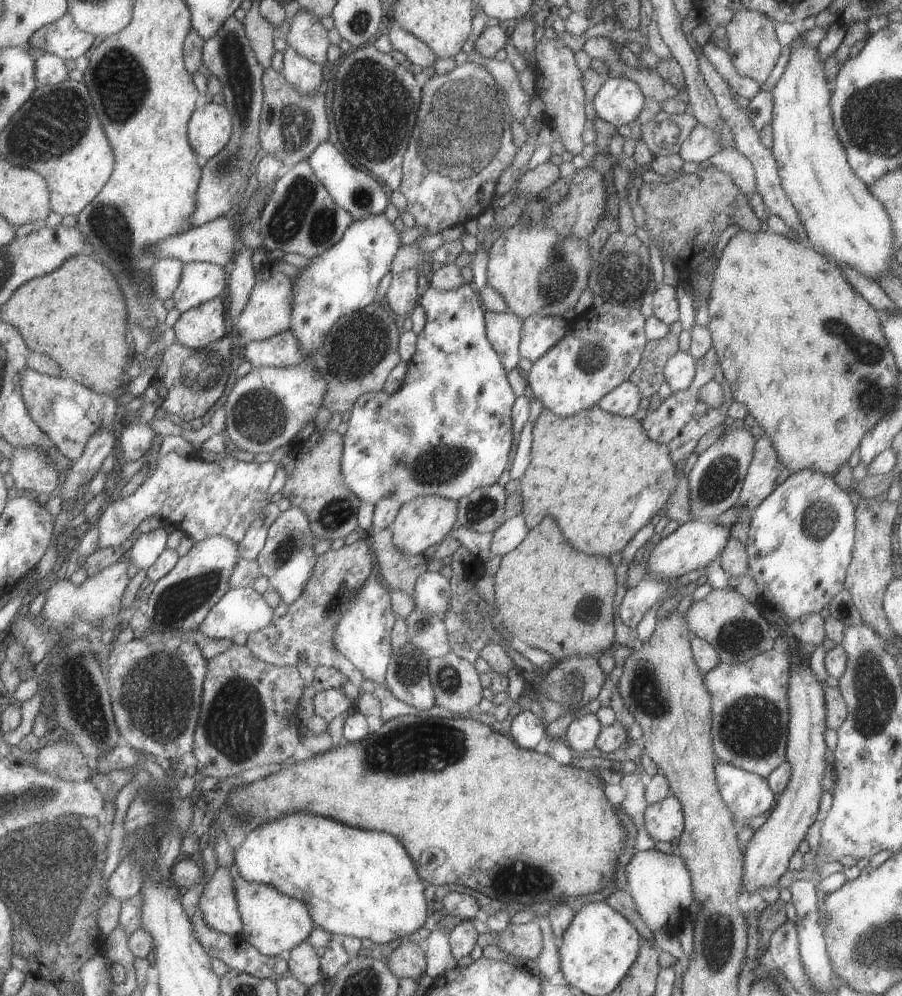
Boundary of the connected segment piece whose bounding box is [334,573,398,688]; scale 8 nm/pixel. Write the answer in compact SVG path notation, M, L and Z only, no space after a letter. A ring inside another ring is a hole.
M373 573L368 582L358 592L354 600L352 610L342 618L338 632L336 632L336 644L354 664L361 668L366 678L383 684L388 688L387 676L391 662L394 658L395 648L393 647L394 629L398 624L398 617L392 606L393 590L382 584L382 577Z

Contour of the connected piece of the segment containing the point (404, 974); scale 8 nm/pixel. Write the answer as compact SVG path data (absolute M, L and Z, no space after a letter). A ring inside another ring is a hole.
M408 941L394 951L388 959L392 972L400 978L420 978L429 969L427 952L417 942Z

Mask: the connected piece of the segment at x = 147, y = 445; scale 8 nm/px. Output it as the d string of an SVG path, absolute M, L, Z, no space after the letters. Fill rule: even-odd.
M148 423L130 425L124 428L121 441L125 461L135 461L144 458L148 454L148 450L152 450L154 438L158 435L158 432Z

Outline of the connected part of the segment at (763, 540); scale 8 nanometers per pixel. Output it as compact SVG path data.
M810 468L792 473L776 490L751 511L750 532L745 542L750 576L756 580L761 605L780 610L788 620L820 612L845 588L848 566L855 542L855 506L852 494L836 484L835 476Z

